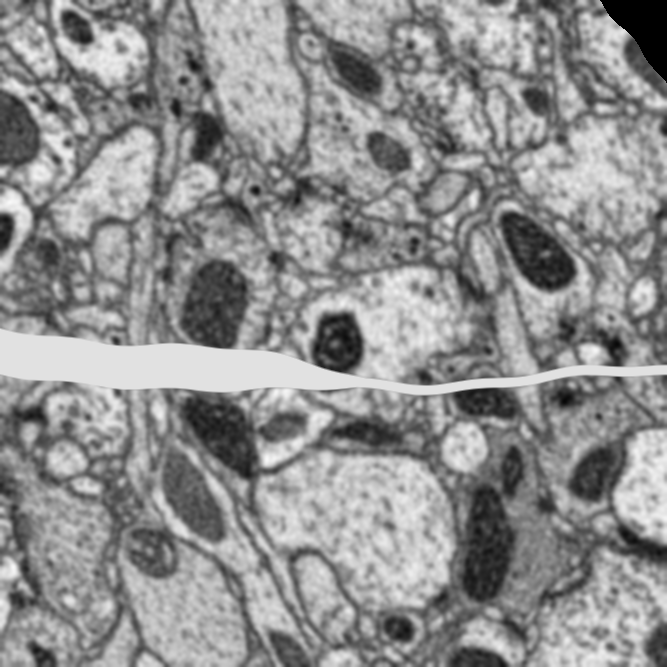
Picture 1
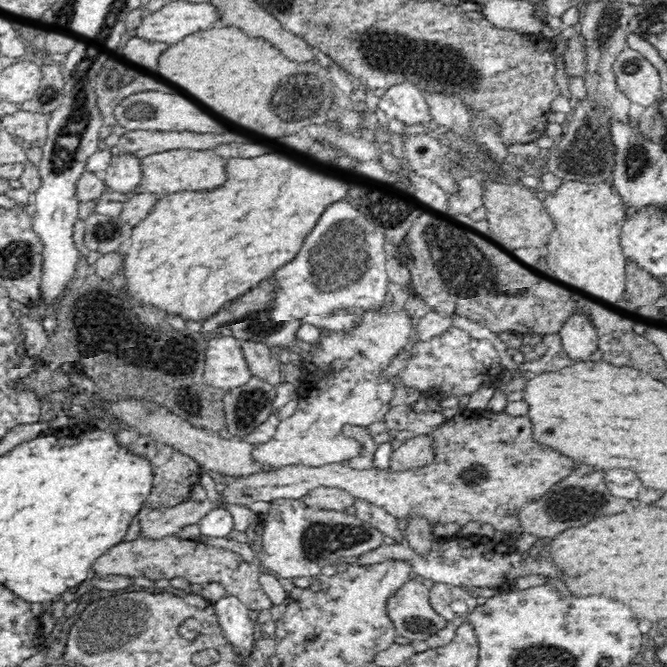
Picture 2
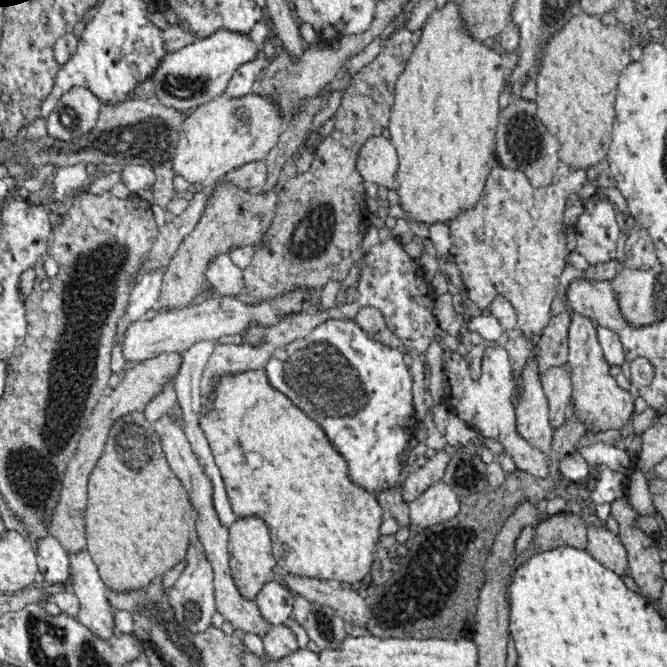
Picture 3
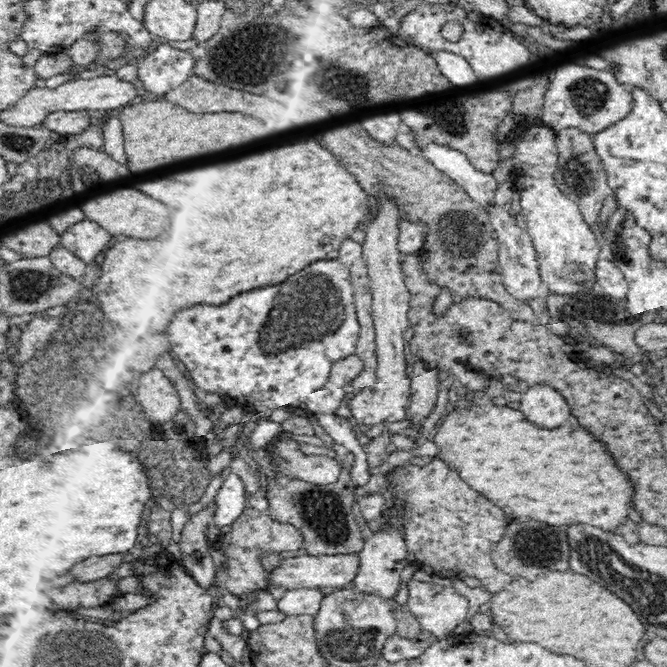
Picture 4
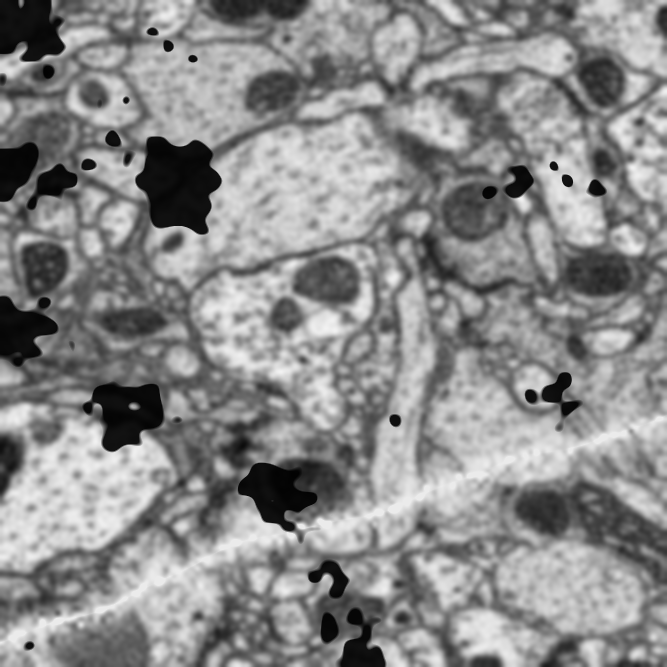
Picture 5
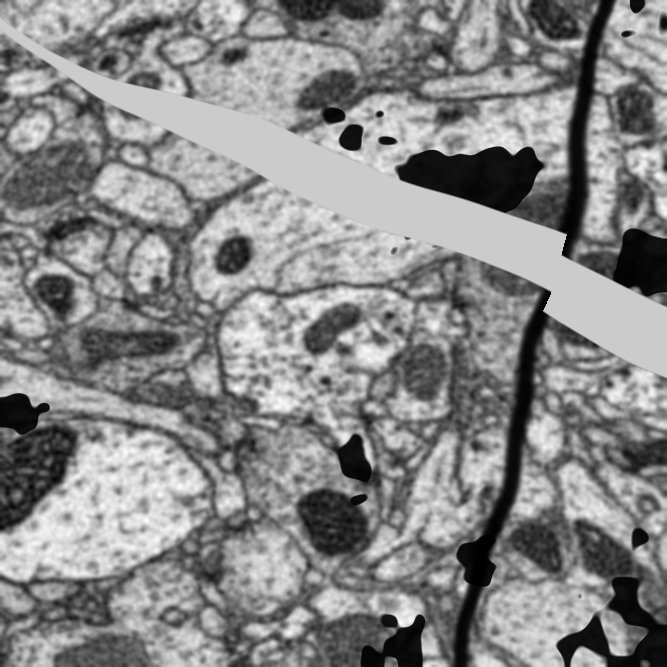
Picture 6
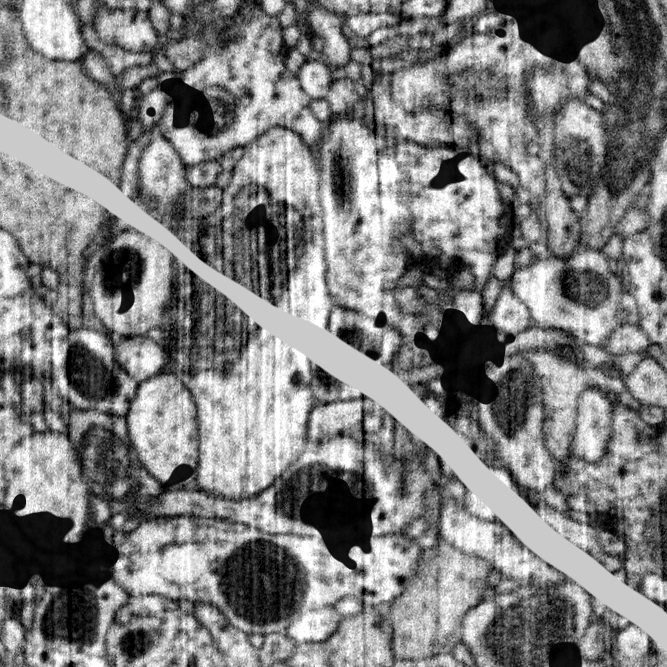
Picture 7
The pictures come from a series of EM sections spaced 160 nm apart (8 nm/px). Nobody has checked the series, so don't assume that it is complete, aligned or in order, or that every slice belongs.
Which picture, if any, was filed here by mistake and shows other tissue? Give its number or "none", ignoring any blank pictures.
7

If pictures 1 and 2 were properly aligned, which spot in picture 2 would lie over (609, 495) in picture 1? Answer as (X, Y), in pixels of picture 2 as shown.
(100, 453)

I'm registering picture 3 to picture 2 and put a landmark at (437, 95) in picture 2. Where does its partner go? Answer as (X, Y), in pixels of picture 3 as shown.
(109, 295)

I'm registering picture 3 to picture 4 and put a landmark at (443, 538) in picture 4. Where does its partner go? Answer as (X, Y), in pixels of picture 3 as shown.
(533, 240)

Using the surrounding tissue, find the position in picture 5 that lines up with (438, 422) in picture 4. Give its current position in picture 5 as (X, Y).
(436, 397)

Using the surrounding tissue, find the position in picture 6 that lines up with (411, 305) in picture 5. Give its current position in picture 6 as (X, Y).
(454, 352)

